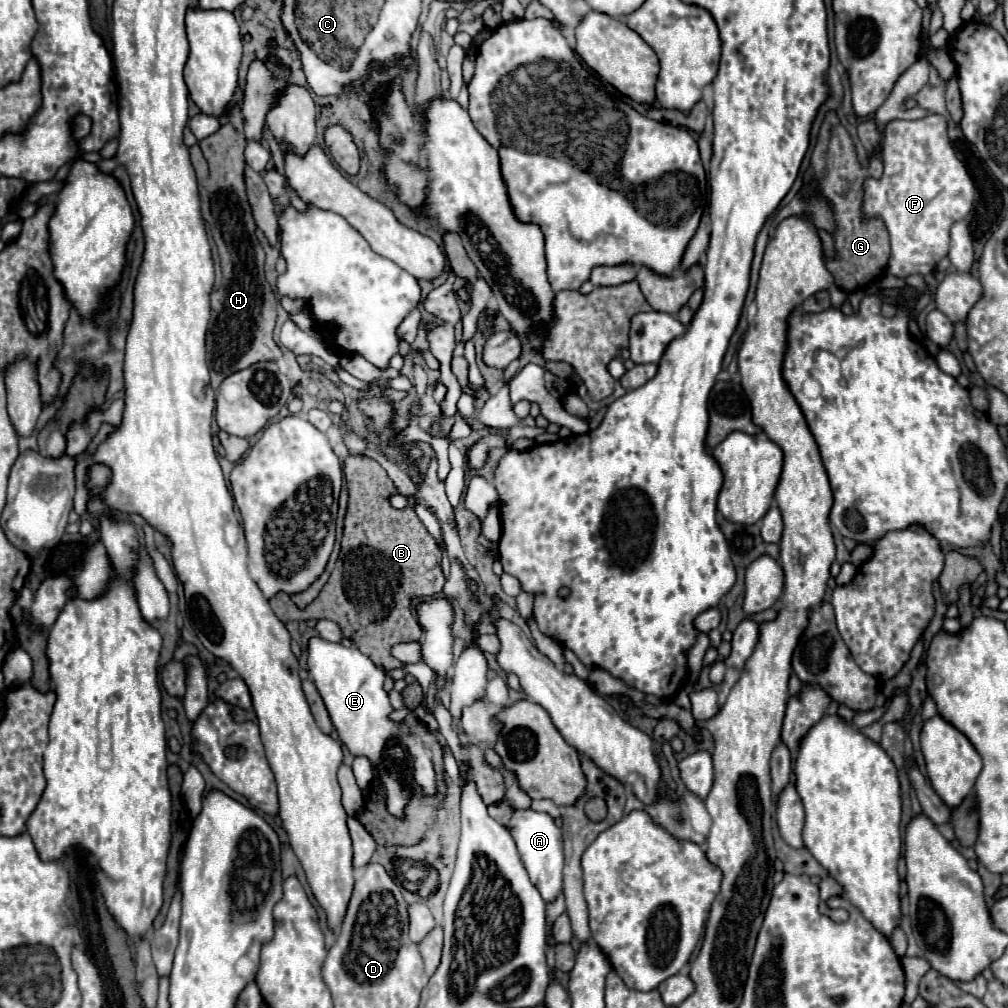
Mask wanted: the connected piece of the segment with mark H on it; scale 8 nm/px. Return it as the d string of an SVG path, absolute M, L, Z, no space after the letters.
M233 105L233 109L227 111L227 123L189 149L199 181L201 213L215 239L223 269L223 283L211 293L211 321L207 331L207 363L211 369L213 389L217 389L231 373L241 371L257 361L281 359L281 349L273 341L277 299L263 273L265 251L255 237L255 221L243 183L245 143L247 139L243 133L241 109L239 105Z

